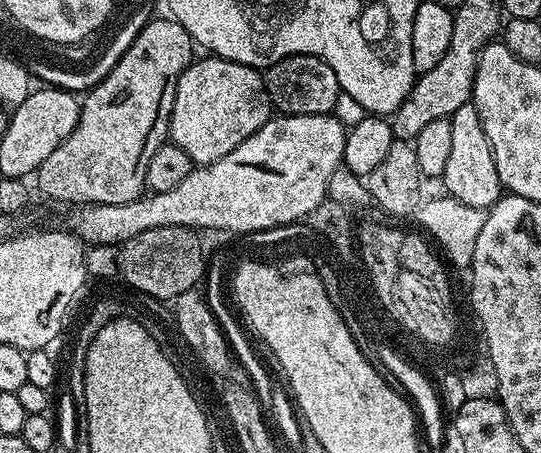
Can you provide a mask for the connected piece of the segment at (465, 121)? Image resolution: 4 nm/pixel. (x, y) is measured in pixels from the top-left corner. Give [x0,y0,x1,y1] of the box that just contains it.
[443,103,503,211]

